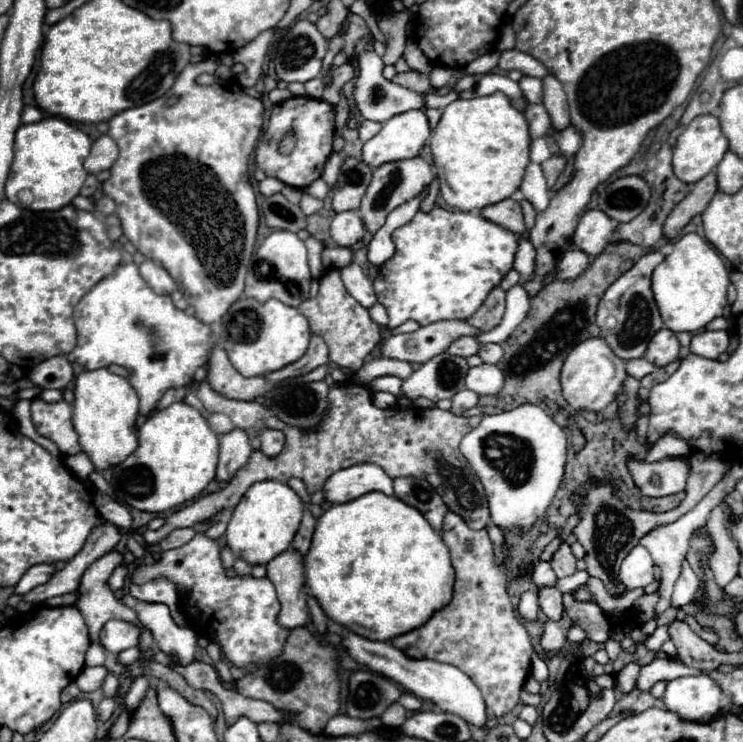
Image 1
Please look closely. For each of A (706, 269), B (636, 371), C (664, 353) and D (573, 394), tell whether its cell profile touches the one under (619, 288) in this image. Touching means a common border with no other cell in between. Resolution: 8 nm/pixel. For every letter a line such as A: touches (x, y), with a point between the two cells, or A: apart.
A: touches (651, 287)
B: touches (634, 358)
C: touches (651, 338)
D: touches (612, 349)

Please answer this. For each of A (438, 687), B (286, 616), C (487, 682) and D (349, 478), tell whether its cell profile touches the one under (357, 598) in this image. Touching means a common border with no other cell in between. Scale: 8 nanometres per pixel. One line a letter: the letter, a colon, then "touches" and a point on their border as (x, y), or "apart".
A: touches (367, 638)
B: touches (304, 575)
C: touches (450, 592)
D: touches (363, 494)

